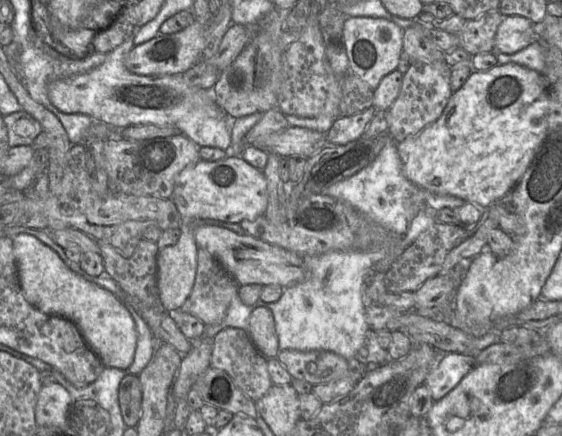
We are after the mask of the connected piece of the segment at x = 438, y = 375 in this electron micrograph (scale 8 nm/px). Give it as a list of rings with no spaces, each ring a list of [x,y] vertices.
[[[447,353],[426,378],[424,384],[430,389],[435,401],[453,390],[475,366],[472,354]]]

